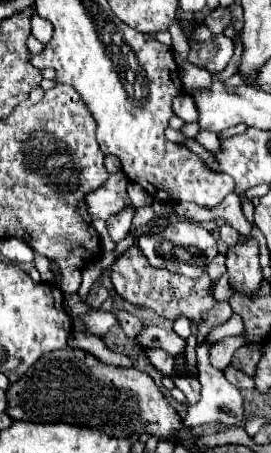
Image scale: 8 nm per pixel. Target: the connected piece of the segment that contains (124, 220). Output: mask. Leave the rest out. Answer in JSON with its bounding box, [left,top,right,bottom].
[106,206,134,242]

